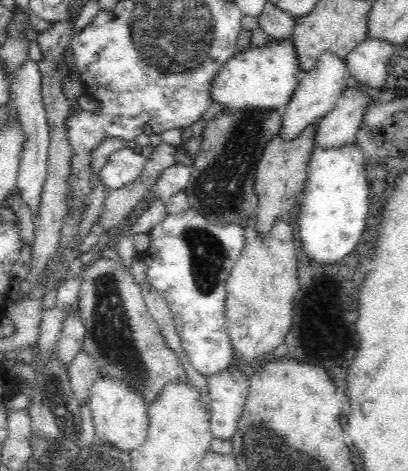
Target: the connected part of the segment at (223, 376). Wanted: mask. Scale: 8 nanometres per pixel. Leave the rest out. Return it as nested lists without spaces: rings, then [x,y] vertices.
[[[240,372],[215,374],[208,378],[211,398],[211,417],[209,420],[213,439],[233,443],[239,417],[249,390],[249,382]]]

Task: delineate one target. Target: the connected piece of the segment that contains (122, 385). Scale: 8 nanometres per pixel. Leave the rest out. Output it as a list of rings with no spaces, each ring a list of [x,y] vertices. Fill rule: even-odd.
[[[102,376],[92,385],[87,402],[93,418],[95,439],[110,442],[114,449],[123,452],[138,449],[146,440],[146,429],[149,426],[148,406],[145,405],[144,395],[128,383],[125,378]]]

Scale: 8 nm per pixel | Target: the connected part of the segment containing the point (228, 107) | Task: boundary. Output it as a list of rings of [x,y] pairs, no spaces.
[[[280,42],[270,48],[252,48],[244,54],[236,53],[234,58],[230,57],[230,60],[227,60],[226,64],[217,72],[209,92],[213,96],[212,103],[220,105],[222,111],[277,110],[278,113],[282,113],[289,104],[301,75],[296,49],[292,46],[284,46]]]

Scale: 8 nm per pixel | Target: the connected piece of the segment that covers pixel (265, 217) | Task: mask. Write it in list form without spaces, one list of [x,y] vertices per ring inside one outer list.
[[[316,123],[308,125],[298,137],[289,141],[277,135],[274,140],[266,144],[262,158],[256,167],[254,185],[257,196],[257,208],[254,215],[258,237],[269,233],[279,217],[290,219],[291,212],[298,207],[298,198],[305,185],[307,166],[313,150],[314,135],[316,135]]]

